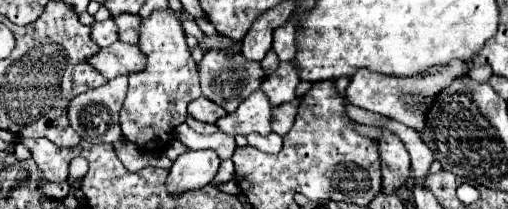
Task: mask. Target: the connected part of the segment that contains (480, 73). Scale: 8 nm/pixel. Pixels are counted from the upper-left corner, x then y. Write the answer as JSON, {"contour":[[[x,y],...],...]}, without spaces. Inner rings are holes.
{"contour":[[[486,64],[486,66],[470,66],[470,72],[468,72],[468,76],[472,76],[474,80],[478,80],[478,82],[488,82],[488,78],[492,76],[492,68]]]}

